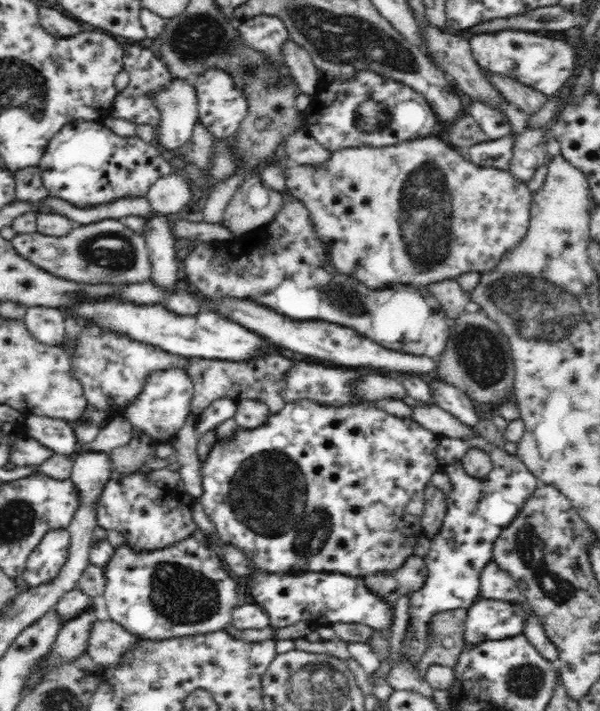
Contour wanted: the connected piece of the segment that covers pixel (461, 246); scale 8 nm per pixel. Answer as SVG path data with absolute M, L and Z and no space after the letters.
M433 134L426 138L417 138L383 147L362 145L332 151L321 165L284 164L283 176L286 179L286 191L294 199L298 199L308 209L311 222L315 226L315 234L322 243L326 243L329 252L329 262L333 270L362 283L367 290L376 291L382 288L391 288L397 284L408 284L411 287L424 287L432 282L450 280L466 274L466 272L492 272L498 268L502 256L512 250L526 237L530 222L530 207L533 204L533 191L525 181L519 181L509 170L500 170L492 167L481 167L465 160L441 134Z

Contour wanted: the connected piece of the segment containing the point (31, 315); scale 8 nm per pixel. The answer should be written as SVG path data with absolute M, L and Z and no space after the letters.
M31 305L26 310L23 321L34 339L44 344L63 344L64 318L62 308L50 308L47 305Z

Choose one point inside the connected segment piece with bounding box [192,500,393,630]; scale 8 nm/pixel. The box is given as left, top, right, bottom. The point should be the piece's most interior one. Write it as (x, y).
(320, 598)

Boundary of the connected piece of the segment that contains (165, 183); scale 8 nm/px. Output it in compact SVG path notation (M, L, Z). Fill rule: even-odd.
M175 170L151 184L145 197L158 214L170 216L179 215L179 212L191 201L192 193L188 179Z

